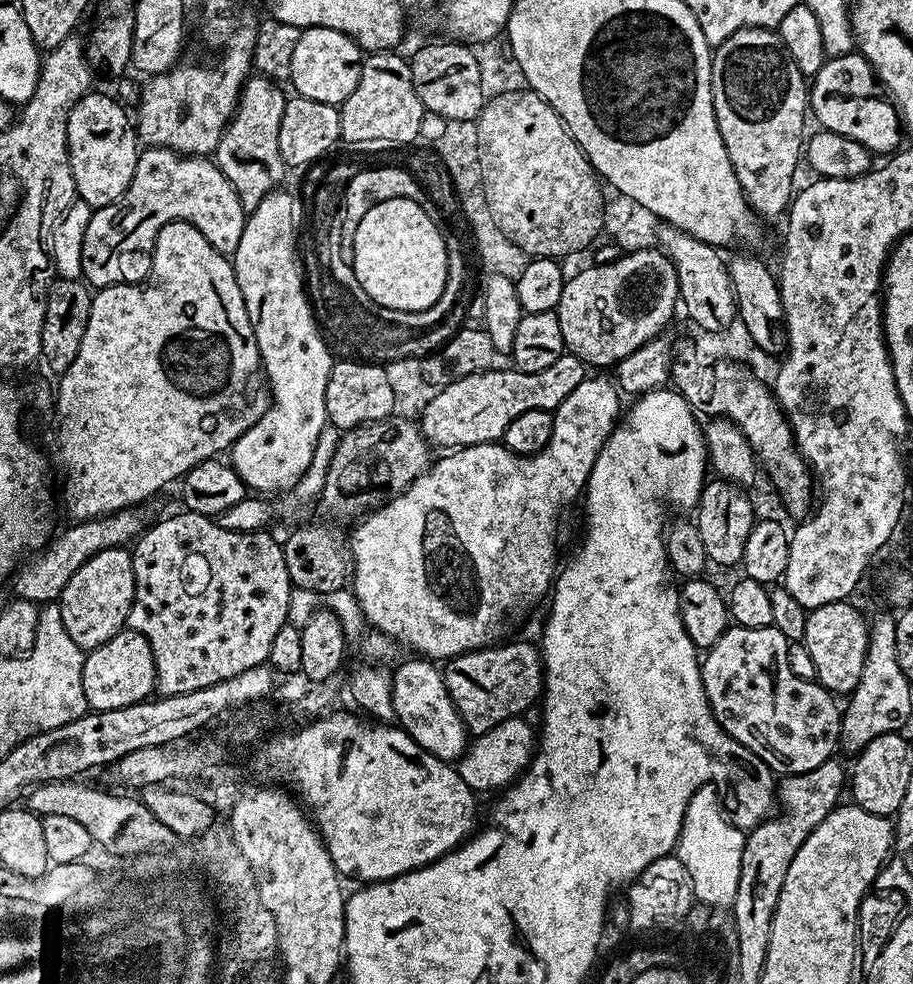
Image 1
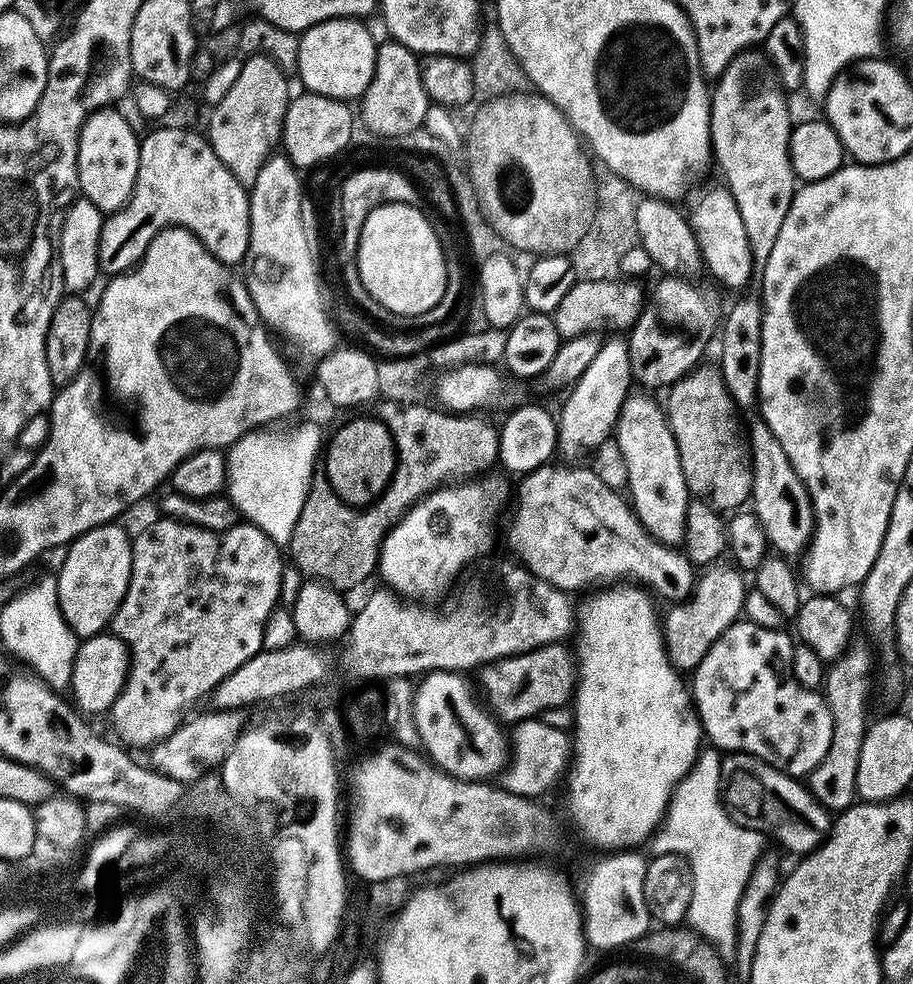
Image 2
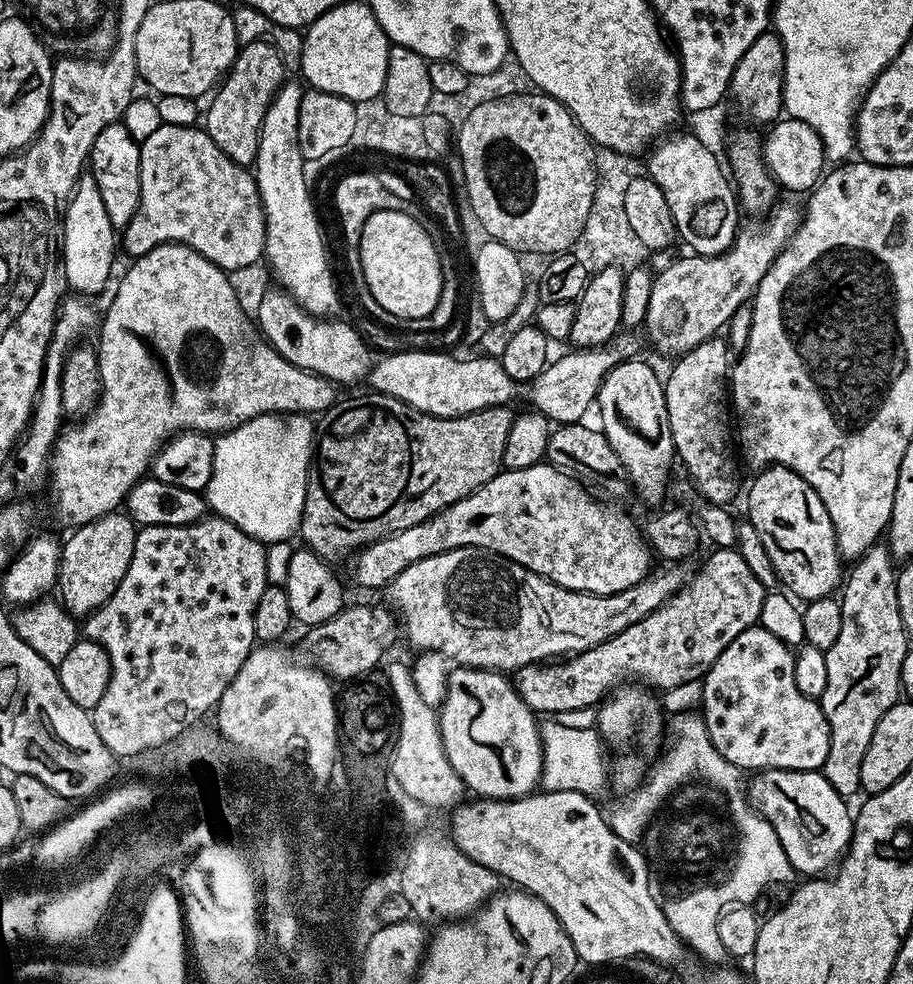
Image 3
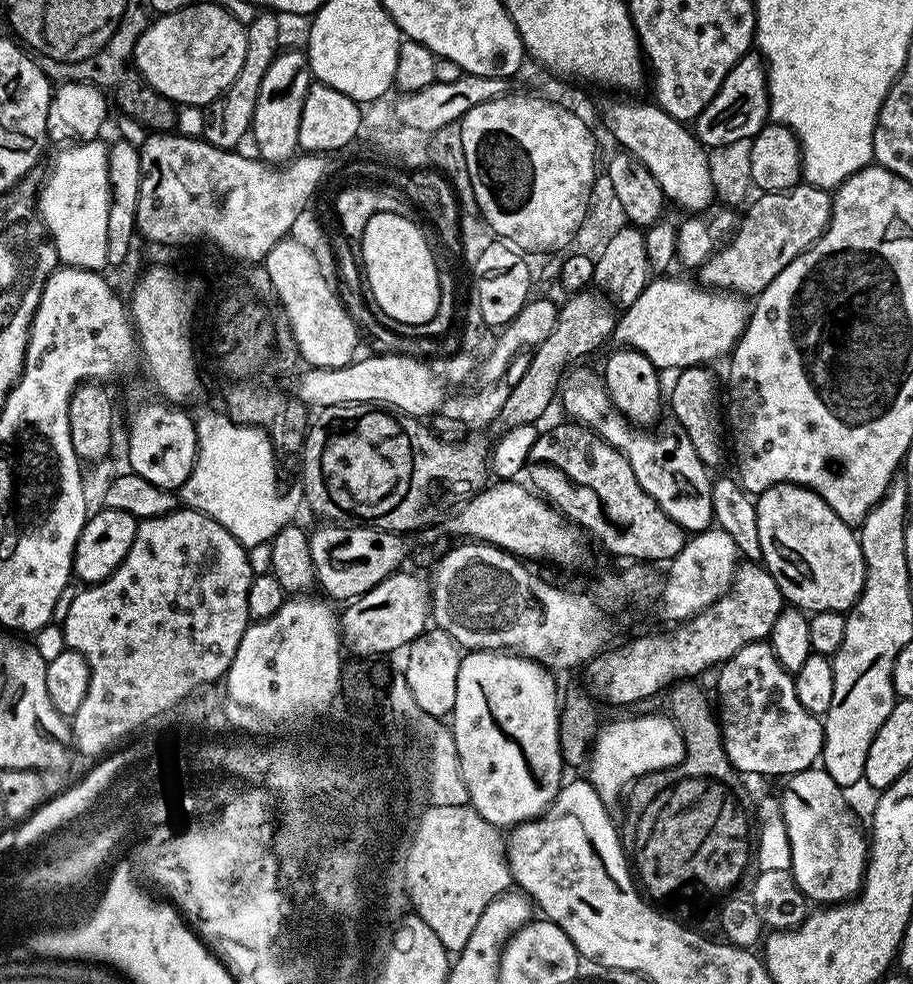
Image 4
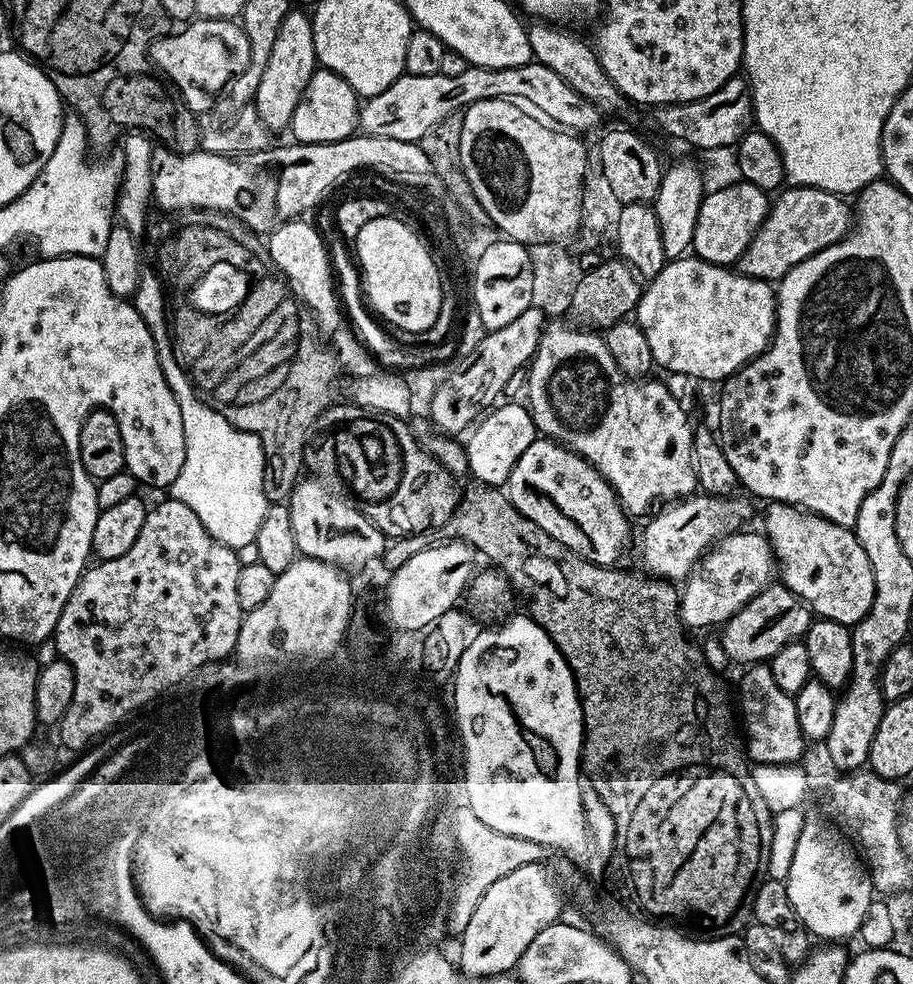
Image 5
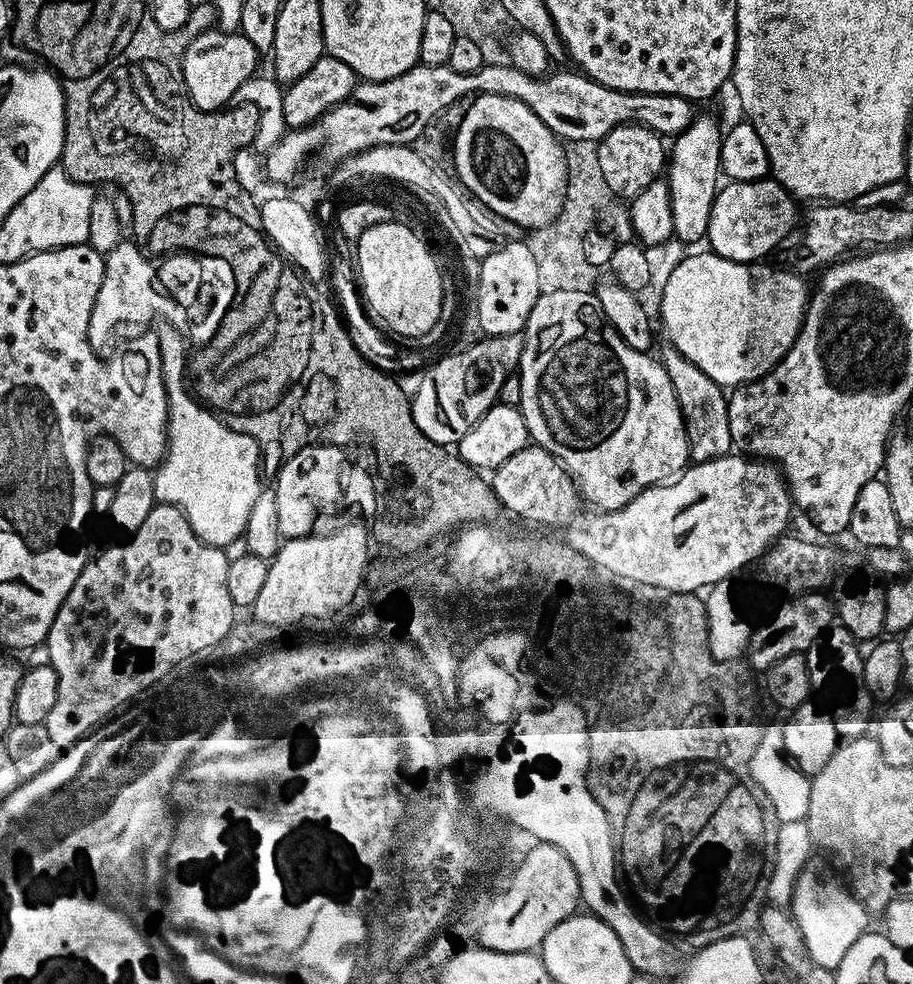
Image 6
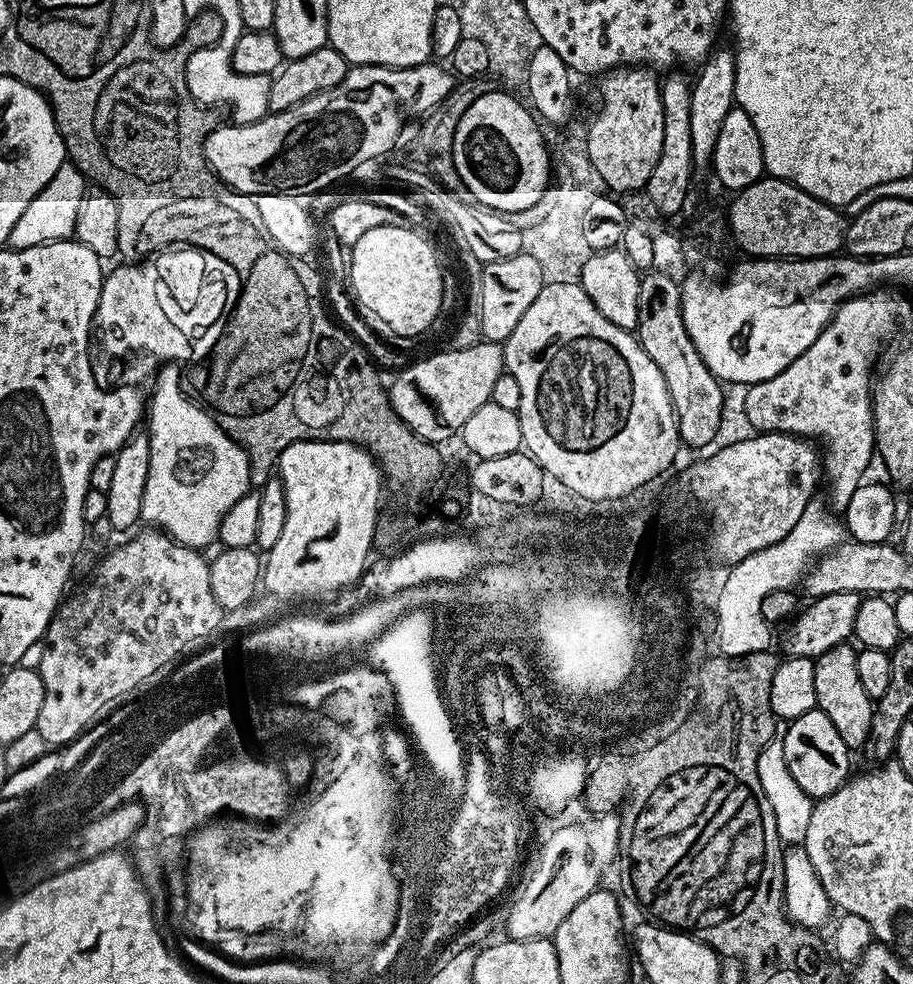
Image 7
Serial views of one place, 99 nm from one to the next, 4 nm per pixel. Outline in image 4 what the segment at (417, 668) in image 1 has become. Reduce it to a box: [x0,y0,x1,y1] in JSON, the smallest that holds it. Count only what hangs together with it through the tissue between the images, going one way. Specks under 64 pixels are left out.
[450,651,566,830]

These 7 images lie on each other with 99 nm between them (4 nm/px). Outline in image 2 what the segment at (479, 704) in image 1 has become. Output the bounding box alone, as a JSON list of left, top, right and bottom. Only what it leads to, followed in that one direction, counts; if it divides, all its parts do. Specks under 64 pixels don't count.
[479,643,576,721]

